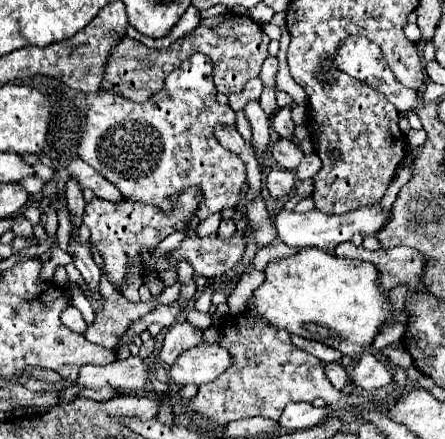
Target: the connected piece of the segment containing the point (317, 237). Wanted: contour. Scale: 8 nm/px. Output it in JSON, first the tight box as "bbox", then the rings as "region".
{"bbox":[274,204,390,252],"region":[[[372,204],[372,206],[362,206],[358,210],[350,210],[346,214],[324,214],[320,210],[310,210],[304,214],[298,212],[288,212],[284,208],[278,208],[274,214],[274,226],[278,230],[278,236],[294,248],[320,248],[320,250],[328,250],[334,252],[334,248],[342,242],[350,242],[354,234],[362,234],[362,236],[376,236],[384,224],[388,222],[390,212],[382,210],[380,204]]]}

